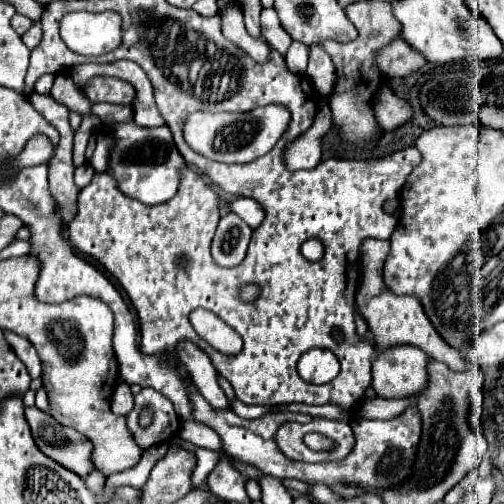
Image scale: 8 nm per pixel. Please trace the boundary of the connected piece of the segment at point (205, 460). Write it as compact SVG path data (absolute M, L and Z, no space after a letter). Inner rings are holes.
M185 442L183 444L187 450L191 450L191 452L195 452L195 456L197 456L197 468L193 470L193 484L195 486L199 486L207 476L209 476L209 472L215 468L215 464L219 462L219 454L213 454L213 452L209 452L209 450L203 450L203 448L197 448L195 444L189 444L189 442Z

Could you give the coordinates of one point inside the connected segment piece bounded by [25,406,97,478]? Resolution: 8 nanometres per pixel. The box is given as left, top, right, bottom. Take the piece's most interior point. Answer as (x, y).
(64, 445)

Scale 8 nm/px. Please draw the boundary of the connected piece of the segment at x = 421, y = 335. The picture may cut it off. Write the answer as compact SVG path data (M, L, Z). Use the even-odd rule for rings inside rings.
M365 238L363 246L361 246L361 264L363 264L363 282L361 288L357 292L355 304L359 308L361 318L367 322L369 332L371 332L371 340L375 342L377 350L387 350L393 346L401 346L401 344L411 344L417 348L423 348L423 352L437 360L437 362L445 362L451 370L459 372L465 370L465 360L461 356L459 350L451 348L441 336L439 332L431 326L429 318L423 312L423 306L419 304L417 298L413 296L395 296L391 294L385 284L383 284L383 262L389 254L389 240L377 240L377 238Z

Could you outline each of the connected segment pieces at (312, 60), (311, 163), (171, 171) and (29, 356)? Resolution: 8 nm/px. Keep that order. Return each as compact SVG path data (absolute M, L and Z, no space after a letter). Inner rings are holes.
M311 44L311 56L309 56L309 66L307 66L307 78L309 82L313 84L313 88L323 96L327 98L331 92L333 92L333 86L335 86L335 68L333 68L333 62L331 58L323 52L323 48L319 44Z
M323 98L319 102L317 118L319 122L315 122L285 150L285 164L289 170L311 170L321 162L321 138L331 128L331 110Z
M135 122L113 124L109 128L111 134L117 138L117 146L113 148L113 156L111 156L109 174L117 180L119 190L125 196L151 206L171 200L179 188L181 170L187 168L187 162L183 160L183 156L179 154L173 142L171 130L167 126L143 128L137 126Z
M5 332L5 338L11 344L11 348L17 354L17 358L25 364L29 376L31 378L39 378L41 376L41 360L39 360L37 350L33 348L33 344L29 340L13 334L13 332Z

